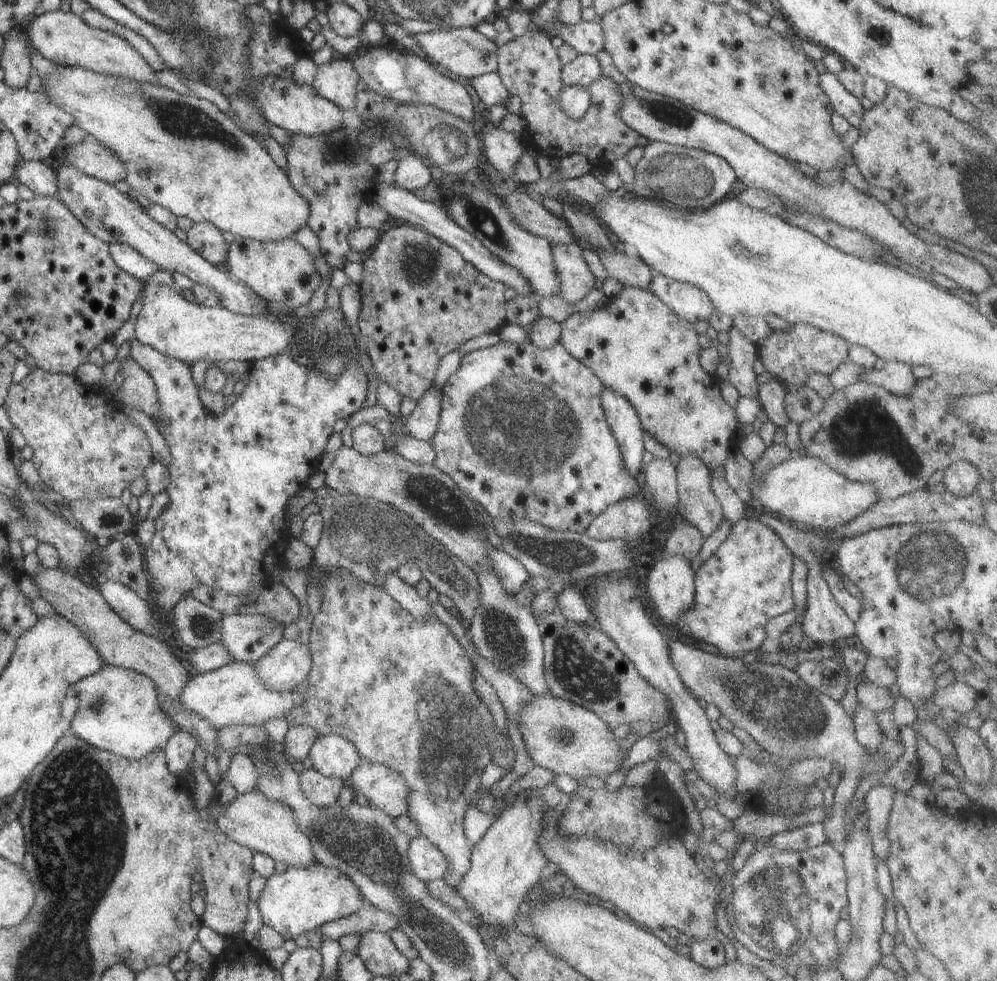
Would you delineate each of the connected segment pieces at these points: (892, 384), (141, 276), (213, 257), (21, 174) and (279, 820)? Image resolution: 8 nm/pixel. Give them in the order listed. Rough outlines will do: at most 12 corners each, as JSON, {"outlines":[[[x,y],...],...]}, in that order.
{"outlines":[[[903,362],[864,371],[861,380],[911,395],[917,379]],[[128,243],[109,244],[114,262],[142,284],[161,270]],[[209,222],[193,223],[186,244],[210,264],[227,262],[228,243]],[[20,159],[14,179],[36,196],[60,199],[57,173]],[[258,790],[215,820],[229,839],[275,862],[317,862],[291,808]]]}

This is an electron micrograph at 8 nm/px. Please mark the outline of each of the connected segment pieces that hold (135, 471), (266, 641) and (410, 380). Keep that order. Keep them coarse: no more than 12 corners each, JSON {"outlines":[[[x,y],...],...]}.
{"outlines":[[[34,368],[3,406],[64,502],[152,463],[102,385]],[[225,615],[233,662],[257,663],[282,639],[268,615]],[[405,223],[367,254],[358,328],[420,400],[498,332],[506,285]]]}

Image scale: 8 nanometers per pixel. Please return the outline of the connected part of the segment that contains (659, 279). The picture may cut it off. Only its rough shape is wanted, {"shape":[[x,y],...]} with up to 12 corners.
{"shape":[[653,272],[648,290],[691,323],[714,309],[701,288]]}

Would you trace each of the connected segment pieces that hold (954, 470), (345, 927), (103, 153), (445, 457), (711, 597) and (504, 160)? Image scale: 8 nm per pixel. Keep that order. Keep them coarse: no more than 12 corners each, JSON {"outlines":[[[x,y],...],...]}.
{"outlines":[[[961,460],[946,468],[946,492],[965,497],[977,492],[979,470]],[[368,905],[318,928],[338,940],[366,931],[388,933],[397,918]],[[92,136],[64,146],[57,163],[111,185],[125,180],[121,158]],[[560,342],[466,353],[433,465],[584,533],[642,491]],[[740,519],[695,571],[678,628],[718,653],[759,648],[795,610],[794,556]],[[488,123],[479,134],[490,164],[507,177],[524,152],[520,139]]]}

